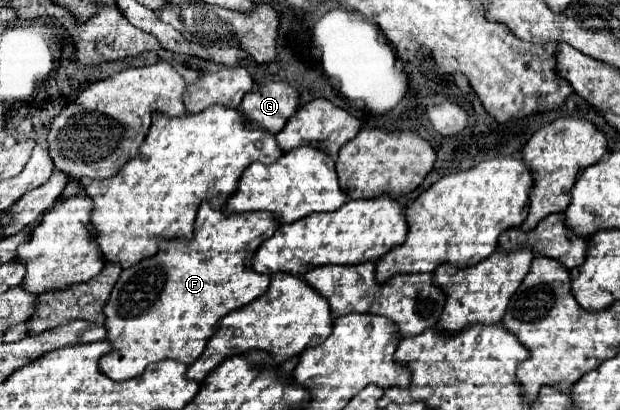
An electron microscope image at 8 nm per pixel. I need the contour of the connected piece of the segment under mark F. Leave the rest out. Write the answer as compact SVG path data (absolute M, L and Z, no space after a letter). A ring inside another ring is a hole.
M203 201L197 211L195 235L191 241L187 241L185 249L159 251L153 257L139 261L135 267L123 269L103 309L107 341L111 343L115 355L105 355L101 359L101 371L115 381L125 381L131 377L139 377L147 365L159 363L163 359L175 359L185 365L191 365L203 353L207 341L217 331L217 323L227 313L249 305L257 297L265 295L271 277L253 271L251 261L259 245L273 237L277 227L279 221L267 211L225 215L219 209L213 209L211 201Z

